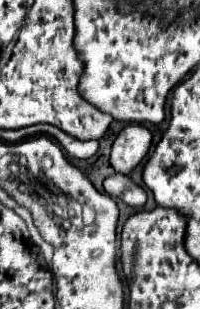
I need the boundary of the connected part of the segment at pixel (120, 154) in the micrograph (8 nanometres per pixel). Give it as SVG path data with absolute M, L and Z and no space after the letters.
M141 124L125 126L111 146L111 166L119 174L129 174L149 152L151 132Z

